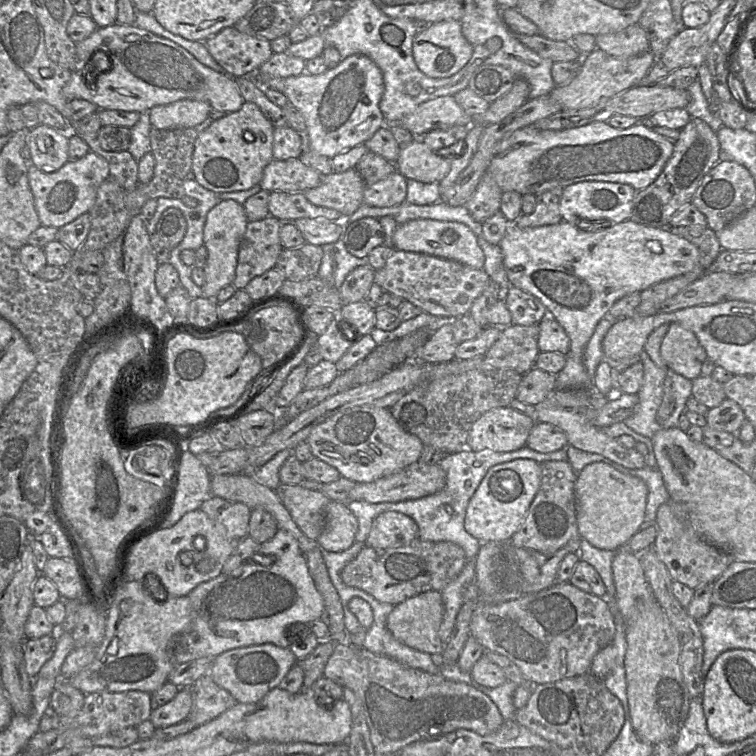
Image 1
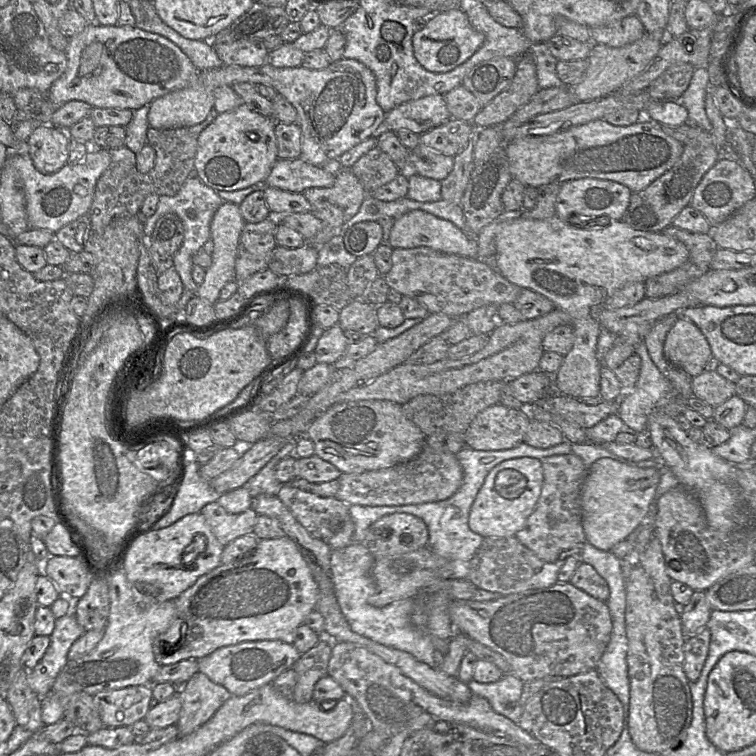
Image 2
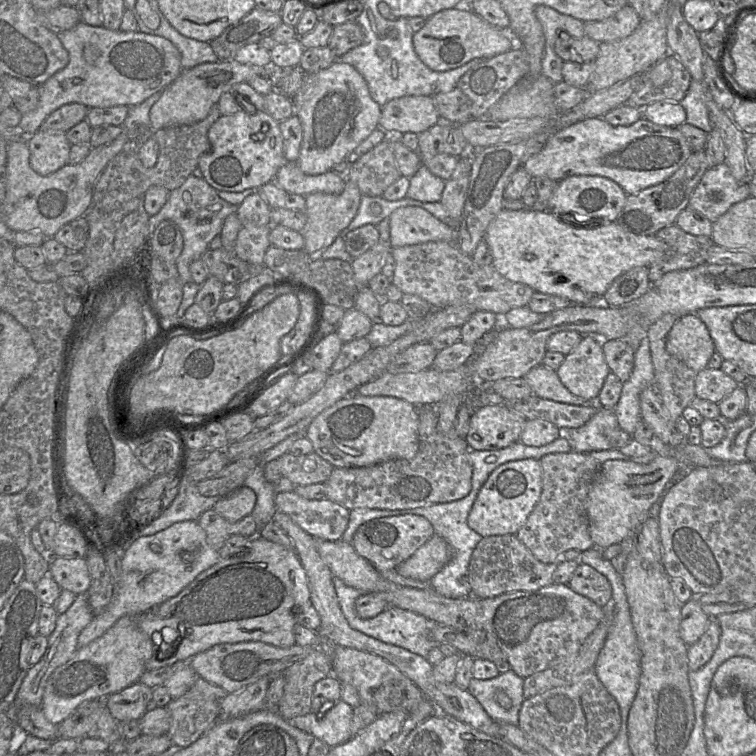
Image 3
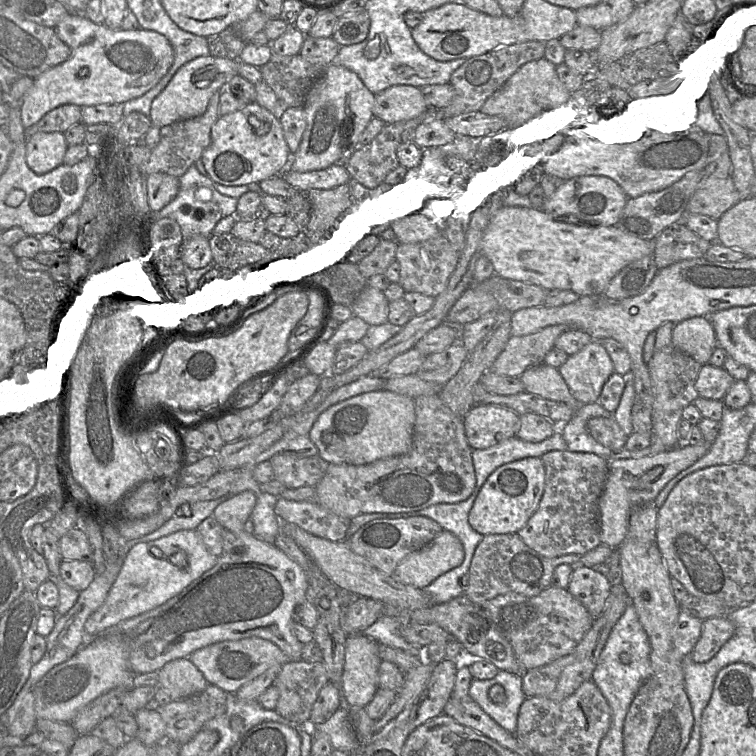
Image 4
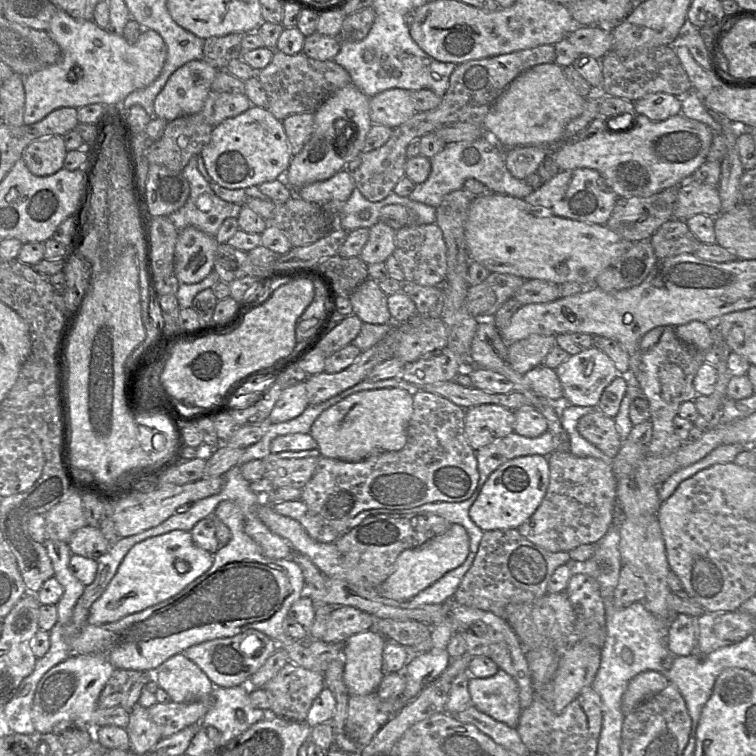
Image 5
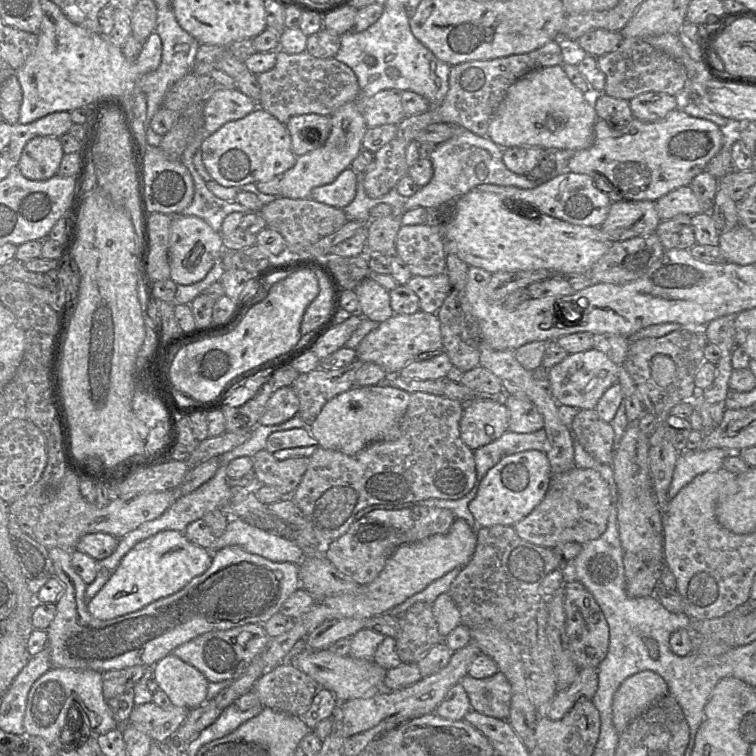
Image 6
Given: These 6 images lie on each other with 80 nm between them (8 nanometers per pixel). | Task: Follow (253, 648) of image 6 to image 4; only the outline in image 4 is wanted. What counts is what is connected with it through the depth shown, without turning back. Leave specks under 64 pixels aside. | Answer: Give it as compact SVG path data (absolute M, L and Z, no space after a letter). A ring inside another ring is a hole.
M260 637L216 642L194 651L188 658L209 684L227 693L235 693L242 685L256 678L271 666L282 666L290 661L290 658L276 644Z

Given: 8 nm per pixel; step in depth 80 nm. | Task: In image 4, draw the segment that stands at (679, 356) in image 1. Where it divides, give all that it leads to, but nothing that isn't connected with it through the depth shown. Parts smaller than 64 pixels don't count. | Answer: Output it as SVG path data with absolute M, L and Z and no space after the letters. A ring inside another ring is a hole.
M695 316L675 323L672 343L677 350L689 355L701 365L709 362L717 347L714 329L704 316Z

